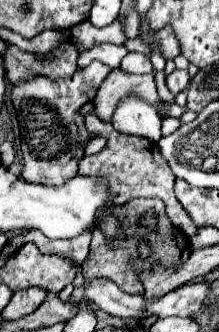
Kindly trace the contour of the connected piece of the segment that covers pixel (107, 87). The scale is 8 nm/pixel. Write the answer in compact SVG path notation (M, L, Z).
M111 69L111 73L103 79L103 83L97 89L97 95L93 99L97 117L101 121L111 123L117 105L125 97L131 97L131 95L147 101L155 109L159 109L163 105L161 97L157 95L155 79L151 73L149 75L131 75L121 69Z

